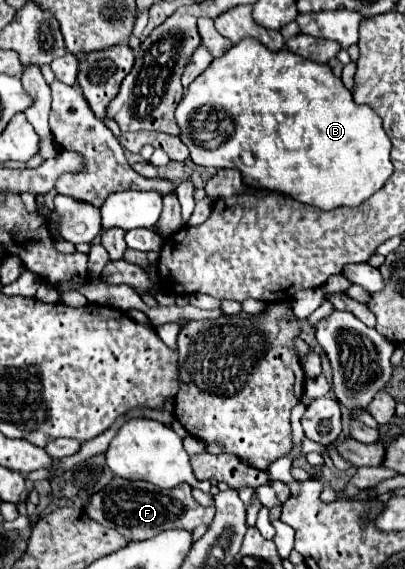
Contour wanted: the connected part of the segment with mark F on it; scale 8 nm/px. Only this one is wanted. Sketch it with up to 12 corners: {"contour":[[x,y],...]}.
{"contour":[[112,484],[84,512],[128,540],[210,526],[190,484]]}

